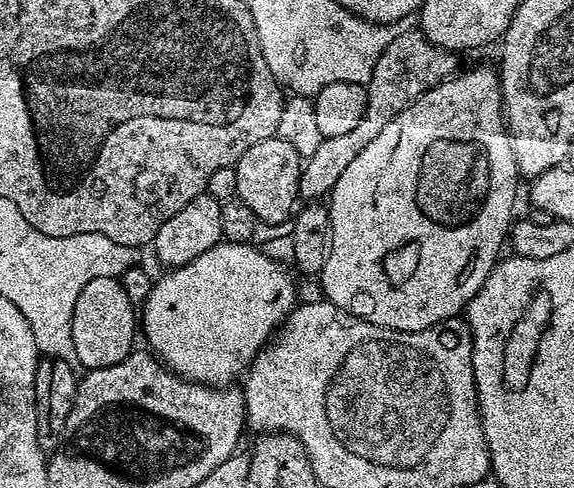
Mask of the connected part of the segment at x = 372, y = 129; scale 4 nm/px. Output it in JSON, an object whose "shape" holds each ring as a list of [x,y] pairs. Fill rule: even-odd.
{"shape":[[[418,29],[392,38],[389,48],[381,52],[381,60],[377,60],[373,76],[367,81],[365,116],[361,116],[359,123],[350,132],[345,132],[342,136],[323,138],[317,152],[313,152],[313,156],[302,163],[299,171],[300,199],[326,199],[333,184],[337,184],[341,172],[345,172],[346,166],[357,157],[361,148],[365,148],[365,144],[370,144],[385,129],[389,120],[405,112],[405,108],[409,108],[409,104],[413,104],[427,90],[456,73],[455,58],[456,55],[452,51],[437,48],[437,44],[430,42]]]}

